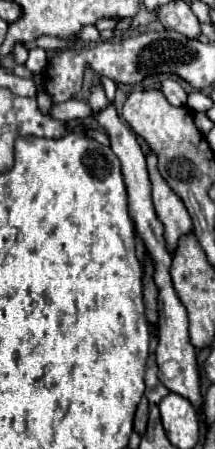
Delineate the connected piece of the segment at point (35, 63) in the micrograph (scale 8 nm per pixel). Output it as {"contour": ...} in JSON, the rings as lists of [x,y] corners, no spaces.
{"contour":[[[31,49],[29,51],[29,59],[27,59],[27,69],[33,73],[33,75],[37,75],[37,73],[41,73],[43,69],[45,69],[45,65],[47,65],[47,53],[43,51],[43,49]]]}

